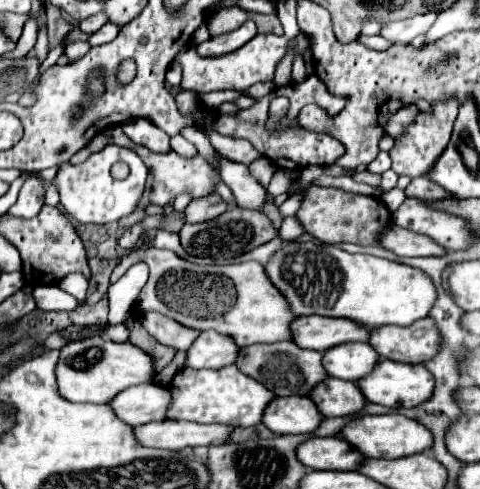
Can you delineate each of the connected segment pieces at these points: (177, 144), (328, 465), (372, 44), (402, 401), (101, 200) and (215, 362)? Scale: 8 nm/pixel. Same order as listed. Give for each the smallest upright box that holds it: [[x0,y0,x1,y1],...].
[[171,136,197,158],[297,436,363,470],[359,36,393,50],[357,360,433,408],[55,144,147,224],[187,330,237,368]]

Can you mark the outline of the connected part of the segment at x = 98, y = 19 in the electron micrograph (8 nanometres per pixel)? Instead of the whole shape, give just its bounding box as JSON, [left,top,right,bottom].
[79,14,109,34]

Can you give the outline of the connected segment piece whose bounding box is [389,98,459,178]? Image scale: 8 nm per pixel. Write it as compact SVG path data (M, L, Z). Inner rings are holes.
M449 98L449 102L433 102L431 108L433 108L433 112L417 114L413 124L399 138L395 138L395 146L389 150L389 156L393 160L391 168L399 176L411 176L411 178L425 176L431 170L431 166L435 164L435 160L441 156L445 146L449 144L459 102L455 98Z

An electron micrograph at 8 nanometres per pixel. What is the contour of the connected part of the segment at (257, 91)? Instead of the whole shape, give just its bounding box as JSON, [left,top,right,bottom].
[241,82,275,98]

